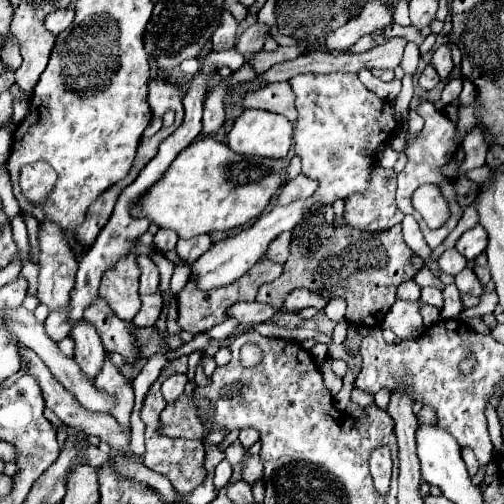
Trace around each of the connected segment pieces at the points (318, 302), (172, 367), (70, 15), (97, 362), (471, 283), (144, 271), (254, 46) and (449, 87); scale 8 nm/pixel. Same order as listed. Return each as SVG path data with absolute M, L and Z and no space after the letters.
M295 289L287 301L285 301L285 309L295 313L299 309L305 309L305 307L315 307L315 309L325 309L325 305L329 303L329 297L321 295L321 293L315 293L315 291L309 291L309 289Z
M187 355L169 361L169 365L165 367L165 371L157 377L157 381L149 387L149 391L147 391L147 395L145 395L143 409L141 409L141 419L143 419L143 423L147 425L147 429L145 429L147 453L145 453L145 457L143 457L143 463L145 463L149 469L165 475L179 493L187 495L187 493L191 493L197 485L201 485L201 483L205 481L205 477L207 477L207 471L203 469L205 447L203 447L203 441L201 441L201 439L173 439L173 437L165 437L165 435L159 433L159 415L161 415L161 411L163 411L165 405L167 405L165 399L163 399L163 395L161 395L161 383L163 383L167 377L175 375L175 373L187 373Z
M59 9L59 11L51 13L51 15L47 15L45 27L53 35L59 35L59 33L63 33L65 29L69 29L73 25L73 19L75 19L75 11L73 9Z
M83 321L71 329L71 337L75 339L75 363L83 369L83 375L89 381L95 381L105 361L105 349L97 331L91 323Z
M463 269L457 277L455 277L455 285L461 293L469 293L469 295L481 295L483 293L483 285L479 283L477 275L473 273L473 269Z
M137 255L137 265L141 269L139 293L147 295L147 293L159 291L159 271L157 271L157 265L151 261L151 257L149 255Z
M253 23L249 29L245 29L235 45L235 49L241 55L253 55L263 49L265 39L271 35L271 27L265 23Z
M451 79L451 81L445 85L443 95L441 95L443 105L449 105L449 103L457 101L457 97L459 97L461 89L463 89L463 79Z

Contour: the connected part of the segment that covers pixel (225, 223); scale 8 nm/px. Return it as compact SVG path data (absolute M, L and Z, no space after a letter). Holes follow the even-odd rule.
M203 137L175 157L171 169L167 169L167 173L147 193L143 193L135 205L131 205L131 215L147 217L149 223L155 223L159 229L173 229L179 237L187 239L203 233L243 227L265 211L271 197L283 185L287 165L287 159L237 155L225 143L219 143L213 137ZM235 167L239 167L245 183L239 183L233 177ZM245 171L261 171L261 177L247 181Z

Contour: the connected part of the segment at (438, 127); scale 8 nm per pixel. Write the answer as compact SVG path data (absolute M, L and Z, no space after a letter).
M423 101L423 103L417 105L415 111L425 119L425 127L423 127L421 133L407 145L407 151L405 151L405 155L407 155L407 165L405 165L405 169L397 175L397 207L399 207L405 215L413 215L413 217L415 217L417 213L415 213L415 209L413 209L413 205L411 205L411 193L413 193L419 185L427 185L427 183L437 185L437 187L441 189L441 193L443 193L443 197L447 199L449 209L451 209L449 221L447 221L443 227L435 229L435 231L431 231L431 229L425 225L425 221L419 223L419 225L421 225L421 231L423 231L423 235L425 235L425 241L427 241L427 245L429 245L429 249L435 249L435 247L441 245L441 243L445 241L445 237L455 229L455 225L457 225L457 221L459 221L459 217L461 217L461 211L459 211L459 205L457 205L457 197L455 197L455 189L453 189L453 181L447 179L447 177L443 177L443 175L439 173L439 167L447 163L447 153L457 147L457 135L455 135L455 123L453 123L451 119L447 119L433 103Z

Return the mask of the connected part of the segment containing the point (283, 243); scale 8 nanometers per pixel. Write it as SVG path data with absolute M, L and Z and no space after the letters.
M291 231L281 233L281 235L269 245L265 257L267 257L267 259L273 259L273 261L277 261L277 263L285 263L287 257L289 257L289 241L291 241Z

